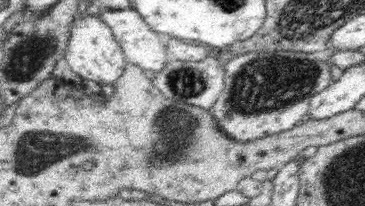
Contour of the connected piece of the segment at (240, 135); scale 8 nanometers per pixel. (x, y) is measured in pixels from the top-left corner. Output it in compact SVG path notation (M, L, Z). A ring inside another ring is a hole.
M264 50L249 52L234 55L230 60L222 63L222 67L226 72L224 89L208 111L215 120L216 128L238 144L291 130L296 124L305 121L310 111L311 99L332 83L330 69L323 57L317 53Z

